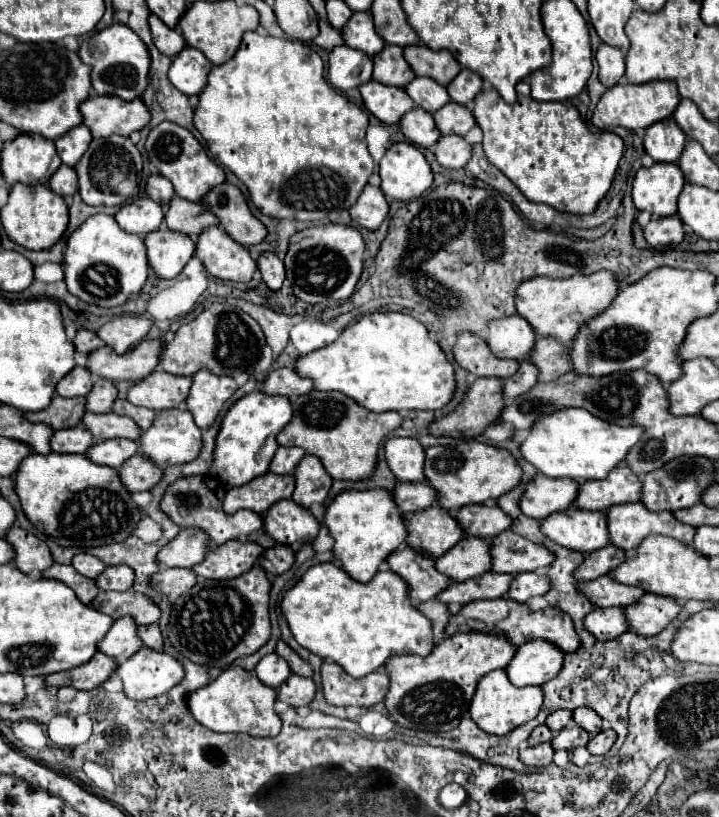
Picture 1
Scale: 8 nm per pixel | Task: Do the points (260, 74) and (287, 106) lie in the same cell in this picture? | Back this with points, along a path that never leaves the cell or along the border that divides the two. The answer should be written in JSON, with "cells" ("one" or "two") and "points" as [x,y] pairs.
{"cells":"one","points":[[272,87],[287,100]]}

